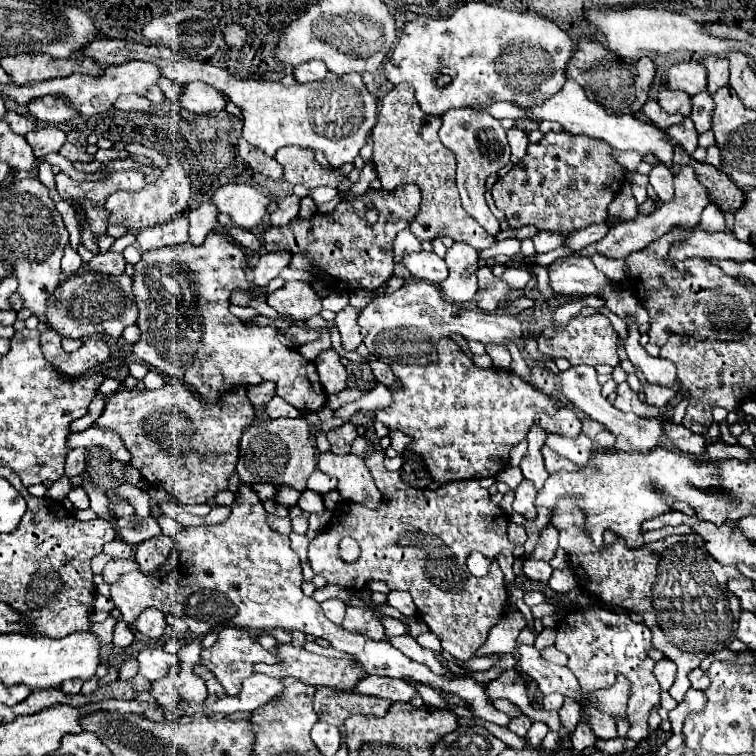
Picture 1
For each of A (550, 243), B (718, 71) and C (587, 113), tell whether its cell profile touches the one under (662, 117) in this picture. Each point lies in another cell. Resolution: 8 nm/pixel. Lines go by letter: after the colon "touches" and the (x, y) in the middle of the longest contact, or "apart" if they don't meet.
A: apart
B: apart
C: touches (656, 125)

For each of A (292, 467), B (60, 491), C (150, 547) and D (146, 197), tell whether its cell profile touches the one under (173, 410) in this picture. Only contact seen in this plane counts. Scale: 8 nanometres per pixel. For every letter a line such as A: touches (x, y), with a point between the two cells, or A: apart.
A: touches (239, 445)
B: apart
C: apart
D: apart

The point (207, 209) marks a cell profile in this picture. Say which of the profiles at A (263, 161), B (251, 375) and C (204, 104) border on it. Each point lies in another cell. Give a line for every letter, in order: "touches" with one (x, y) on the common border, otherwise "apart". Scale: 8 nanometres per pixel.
A: apart
B: touches (204, 239)
C: apart

